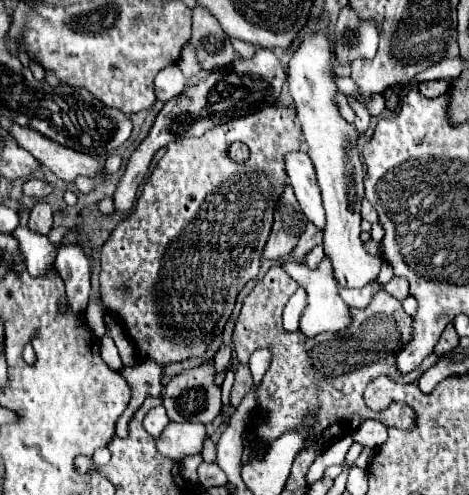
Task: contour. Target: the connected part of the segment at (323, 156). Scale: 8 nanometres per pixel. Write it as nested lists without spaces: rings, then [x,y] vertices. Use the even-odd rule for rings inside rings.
[[[315,29],[303,37],[291,55],[287,71],[289,93],[295,101],[297,121],[309,145],[309,157],[313,161],[317,183],[327,213],[325,223],[325,255],[333,265],[335,279],[343,287],[361,289],[377,279],[383,259],[373,257],[363,249],[359,239],[361,233],[361,201],[363,201],[363,163],[359,157],[359,133],[353,123],[345,121],[337,105],[337,83],[335,83],[335,53],[325,29]]]

